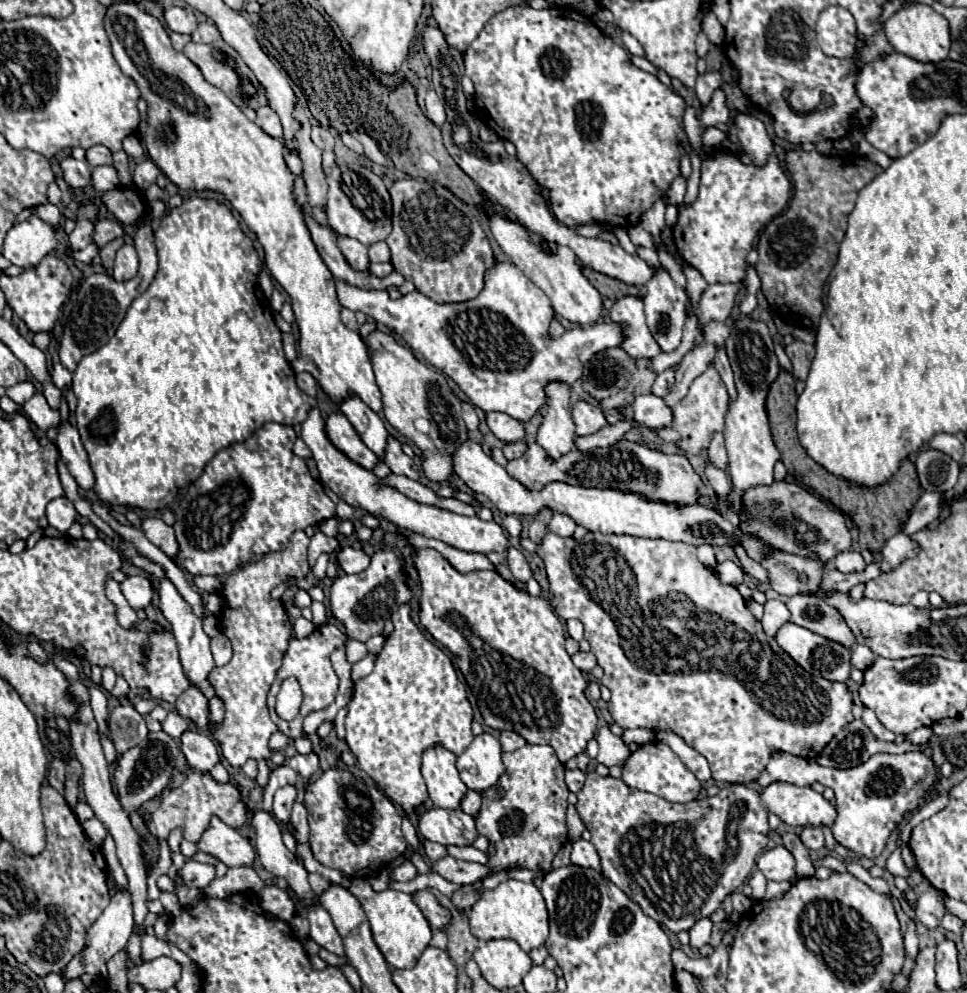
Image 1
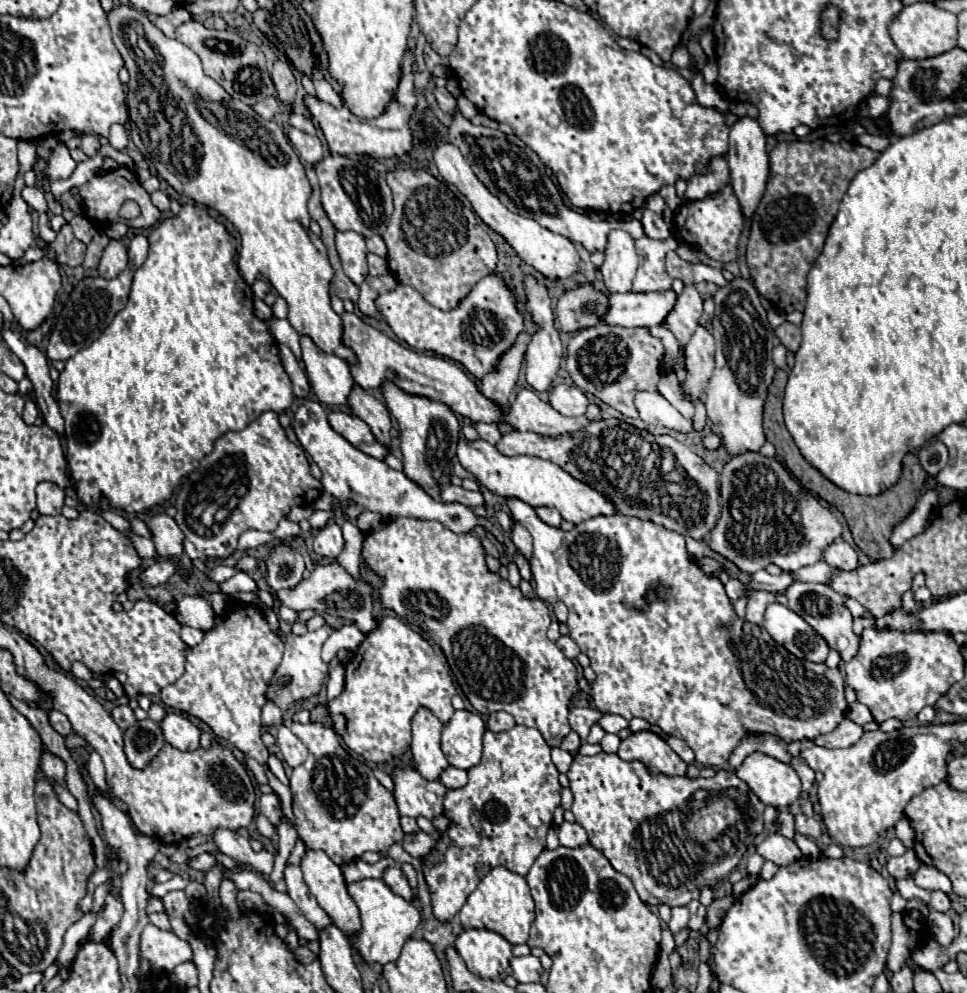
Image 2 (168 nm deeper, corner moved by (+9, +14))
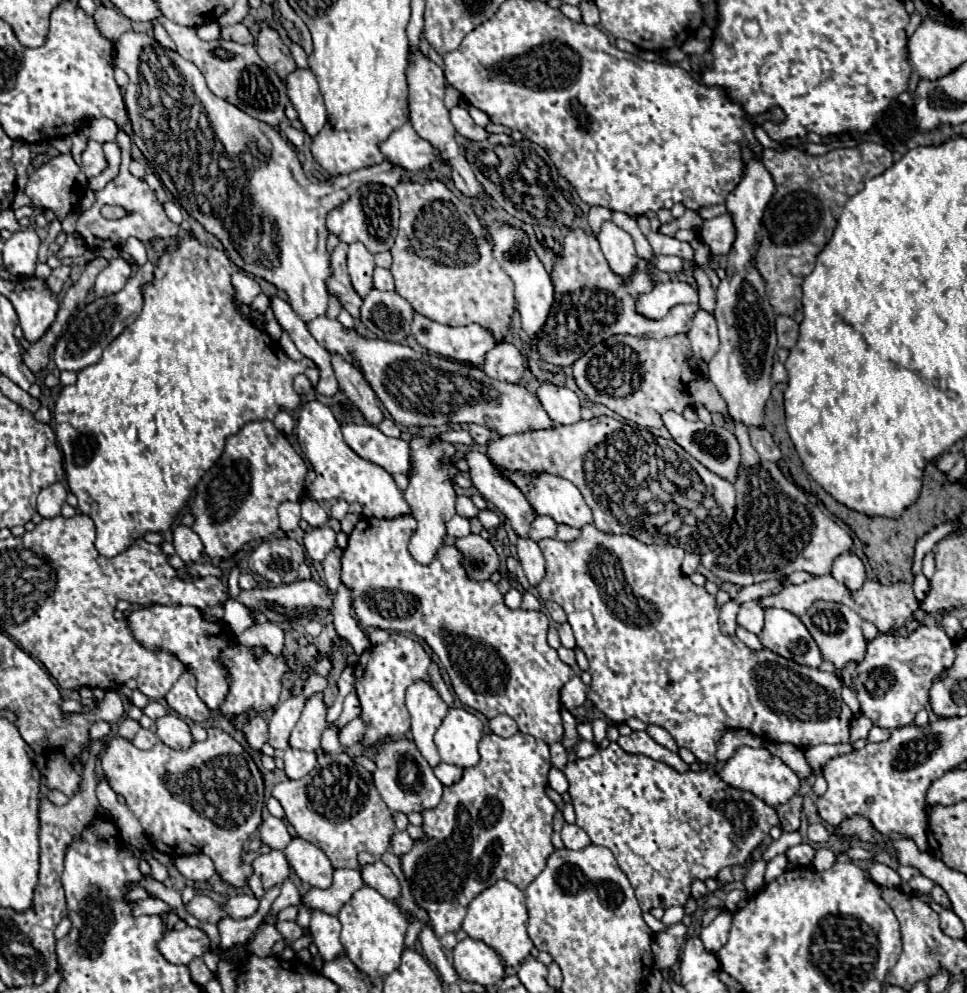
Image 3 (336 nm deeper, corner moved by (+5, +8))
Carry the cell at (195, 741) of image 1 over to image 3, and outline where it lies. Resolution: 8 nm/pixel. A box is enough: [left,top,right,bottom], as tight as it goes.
[156,713,192,749]

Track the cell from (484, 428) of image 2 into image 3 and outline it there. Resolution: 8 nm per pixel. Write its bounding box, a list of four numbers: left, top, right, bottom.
[468,425,490,445]

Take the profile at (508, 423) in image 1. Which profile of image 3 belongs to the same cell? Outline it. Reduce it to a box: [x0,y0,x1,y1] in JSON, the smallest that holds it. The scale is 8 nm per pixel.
[482,341,524,383]

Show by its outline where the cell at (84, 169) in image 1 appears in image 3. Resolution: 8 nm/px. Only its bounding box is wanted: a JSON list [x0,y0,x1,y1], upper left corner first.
[24,153,88,221]

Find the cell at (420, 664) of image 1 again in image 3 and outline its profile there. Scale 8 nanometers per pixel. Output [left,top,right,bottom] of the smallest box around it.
[354,633,432,747]

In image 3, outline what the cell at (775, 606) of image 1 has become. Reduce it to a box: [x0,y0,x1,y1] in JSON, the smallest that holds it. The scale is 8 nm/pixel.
[736,601,764,635]

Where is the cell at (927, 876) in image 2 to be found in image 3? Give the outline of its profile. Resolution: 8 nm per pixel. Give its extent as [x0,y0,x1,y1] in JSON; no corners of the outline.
[908,875,934,893]

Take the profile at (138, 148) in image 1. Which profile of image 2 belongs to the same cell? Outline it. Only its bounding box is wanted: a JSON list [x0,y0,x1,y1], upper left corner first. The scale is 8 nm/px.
[108,125,128,151]

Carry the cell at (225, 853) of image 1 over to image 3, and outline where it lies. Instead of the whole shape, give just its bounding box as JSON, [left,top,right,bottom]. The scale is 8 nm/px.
[254,851,290,889]

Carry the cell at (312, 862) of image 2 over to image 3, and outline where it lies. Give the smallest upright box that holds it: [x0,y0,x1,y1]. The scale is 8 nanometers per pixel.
[282,837,334,889]

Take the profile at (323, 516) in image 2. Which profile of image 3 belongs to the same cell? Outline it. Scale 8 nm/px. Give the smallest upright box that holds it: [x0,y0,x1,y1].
[300,497,328,527]

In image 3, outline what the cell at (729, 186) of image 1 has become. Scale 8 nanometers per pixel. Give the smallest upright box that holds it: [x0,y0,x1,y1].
[700,213,736,255]

